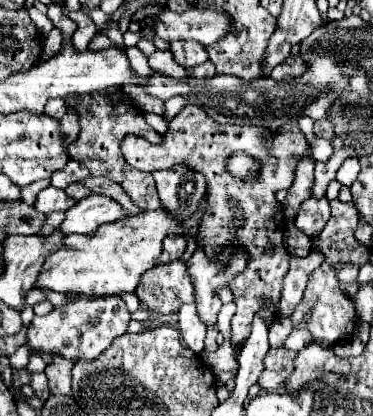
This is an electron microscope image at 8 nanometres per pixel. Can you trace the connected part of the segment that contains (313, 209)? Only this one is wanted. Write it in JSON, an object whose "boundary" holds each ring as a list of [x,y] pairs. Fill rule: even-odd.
{"boundary":[[[308,198],[302,202],[300,206],[300,212],[296,216],[296,226],[298,230],[302,230],[310,240],[316,240],[318,234],[322,232],[322,228],[326,226],[330,218],[330,204],[326,198],[322,200],[314,200],[314,198]]]}

